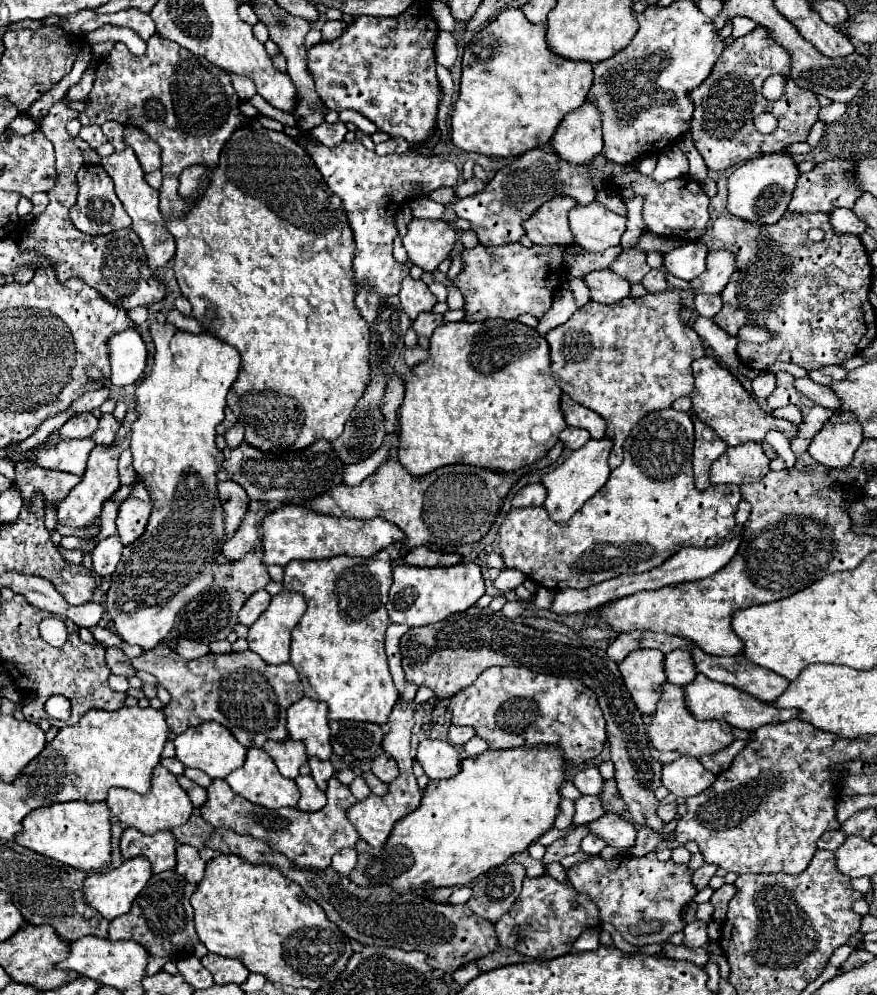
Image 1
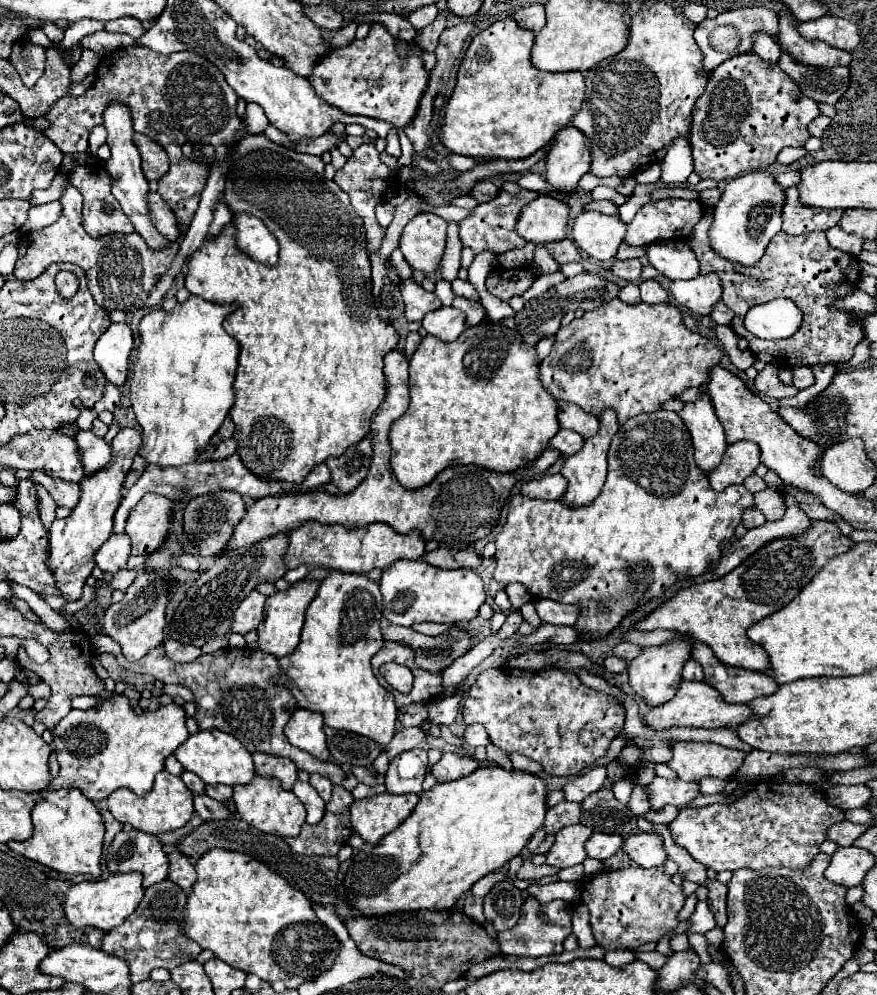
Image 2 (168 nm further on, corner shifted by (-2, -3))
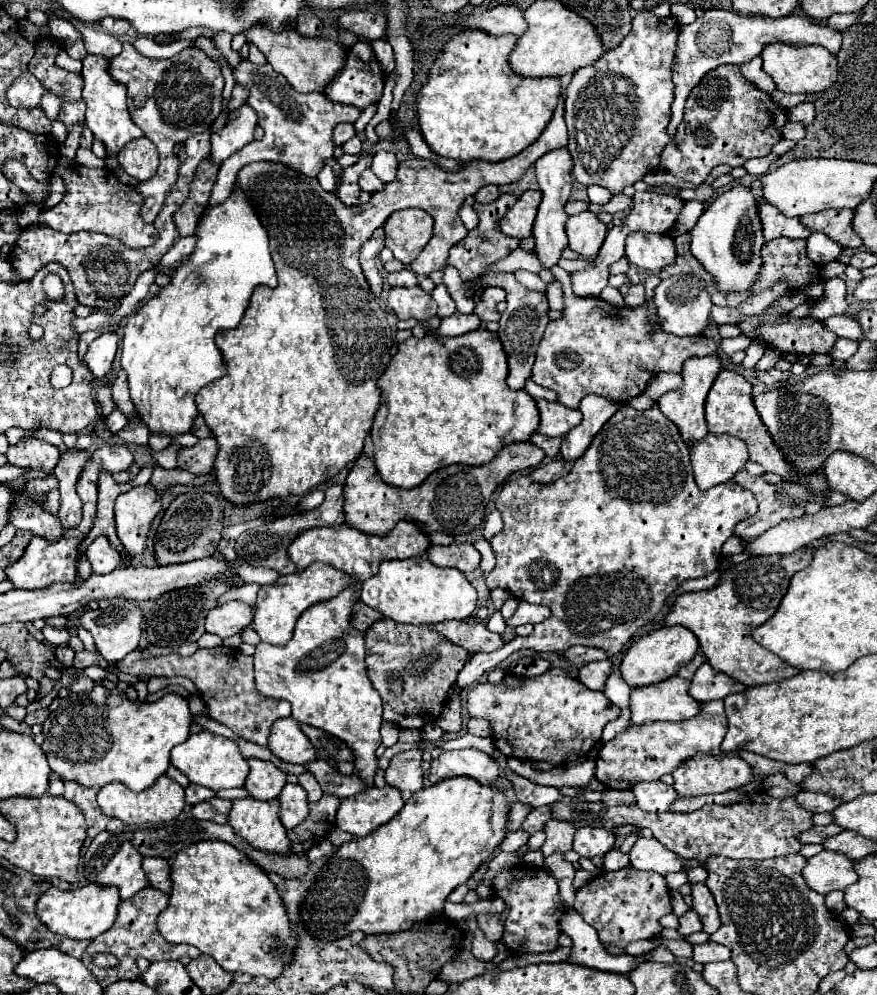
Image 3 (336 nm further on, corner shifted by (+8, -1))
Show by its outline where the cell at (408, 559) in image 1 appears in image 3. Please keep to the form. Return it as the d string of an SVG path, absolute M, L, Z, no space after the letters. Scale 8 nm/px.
M453 542L449 546L429 546L425 556L435 566L453 566L453 568L459 568L461 572L475 570L481 560L481 554L475 550L471 542L461 542L461 544Z

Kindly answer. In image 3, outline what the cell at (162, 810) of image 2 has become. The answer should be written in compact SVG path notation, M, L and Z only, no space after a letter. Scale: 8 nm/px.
M167 774L159 776L155 780L153 786L149 786L147 790L143 792L133 792L129 788L125 788L123 784L119 782L111 782L107 786L103 786L97 794L97 802L101 806L101 810L111 816L111 818L119 818L123 820L125 824L131 824L131 826L137 826L137 824L147 824L147 822L169 822L173 818L177 818L183 808L185 808L185 794L183 794L183 788L171 780Z

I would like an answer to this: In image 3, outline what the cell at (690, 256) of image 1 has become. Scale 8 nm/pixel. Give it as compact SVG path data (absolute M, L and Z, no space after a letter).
M633 232L626 239L625 255L633 266L657 274L669 264L673 264L673 260L677 258L677 248L673 238L665 234L657 236L657 234Z

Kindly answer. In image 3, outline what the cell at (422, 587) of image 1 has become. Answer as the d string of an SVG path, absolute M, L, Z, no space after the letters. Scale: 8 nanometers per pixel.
M425 556L381 562L379 572L361 584L359 598L385 618L417 626L443 620L465 620L477 606L477 592L463 572L433 566Z

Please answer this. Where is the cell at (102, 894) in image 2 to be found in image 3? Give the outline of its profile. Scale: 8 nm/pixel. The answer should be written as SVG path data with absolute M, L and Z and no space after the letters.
M93 882L77 890L49 888L37 902L37 916L55 934L75 938L75 940L93 940L95 936L103 934L109 926L113 926L119 902L121 896L117 888L101 888L99 884Z

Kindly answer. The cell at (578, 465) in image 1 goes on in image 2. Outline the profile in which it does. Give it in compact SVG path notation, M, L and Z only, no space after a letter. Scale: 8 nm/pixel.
M603 410L603 414L599 416L599 432L591 438L585 440L583 448L569 456L561 468L561 474L567 478L569 486L567 486L567 494L563 496L567 500L567 504L571 506L585 506L587 502L595 500L603 482L605 482L605 476L607 476L607 448L611 444L611 438L613 434L617 432L619 424L617 424L617 416L615 416L615 410Z

